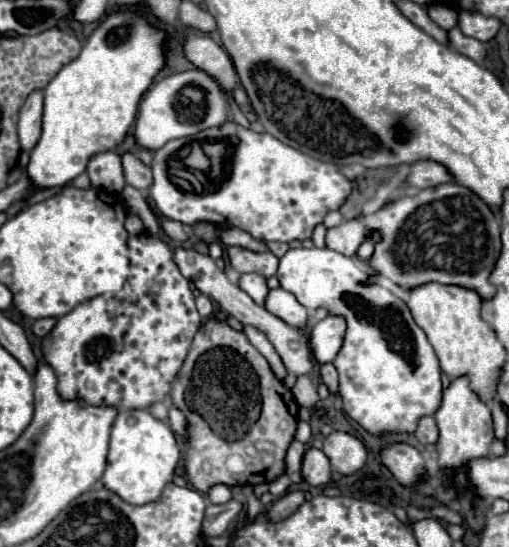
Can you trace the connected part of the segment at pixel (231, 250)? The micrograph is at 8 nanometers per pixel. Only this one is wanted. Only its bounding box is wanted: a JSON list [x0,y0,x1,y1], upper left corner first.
[227,246,277,278]

